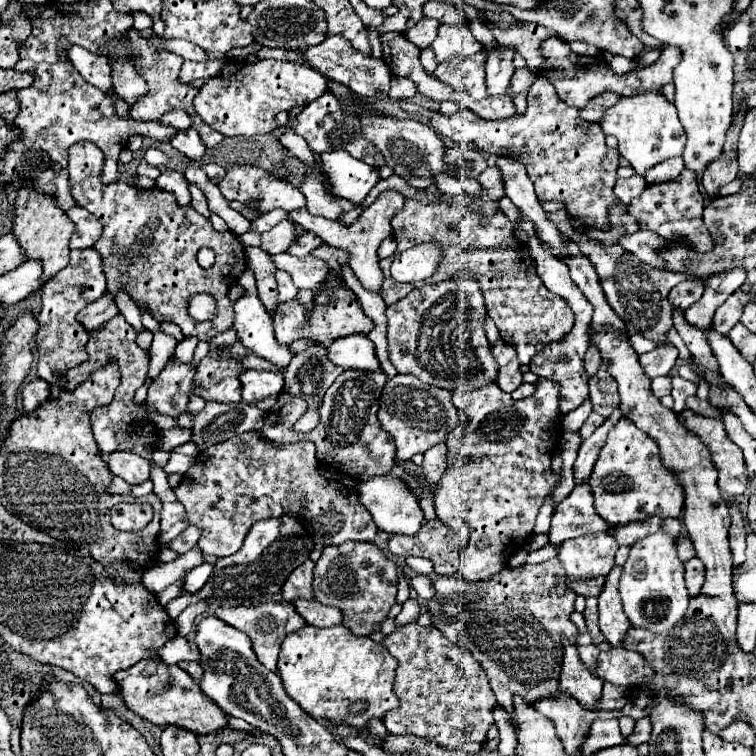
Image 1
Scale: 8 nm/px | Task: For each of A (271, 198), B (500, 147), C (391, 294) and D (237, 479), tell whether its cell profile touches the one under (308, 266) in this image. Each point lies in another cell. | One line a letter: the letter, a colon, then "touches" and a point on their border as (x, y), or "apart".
A: apart
B: apart
C: apart
D: apart

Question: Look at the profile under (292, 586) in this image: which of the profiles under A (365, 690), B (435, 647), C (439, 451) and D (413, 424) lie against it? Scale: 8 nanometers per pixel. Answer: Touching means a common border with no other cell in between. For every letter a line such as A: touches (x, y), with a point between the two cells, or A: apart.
A: apart
B: apart
C: apart
D: apart

